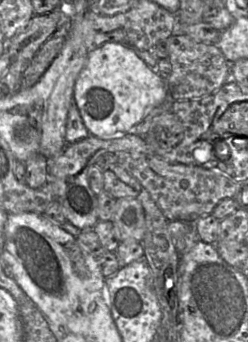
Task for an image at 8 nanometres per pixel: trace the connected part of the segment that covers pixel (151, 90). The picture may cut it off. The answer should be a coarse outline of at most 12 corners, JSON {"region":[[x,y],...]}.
{"region":[[130,47],[90,51],[73,100],[89,133],[124,136],[168,99]]}

